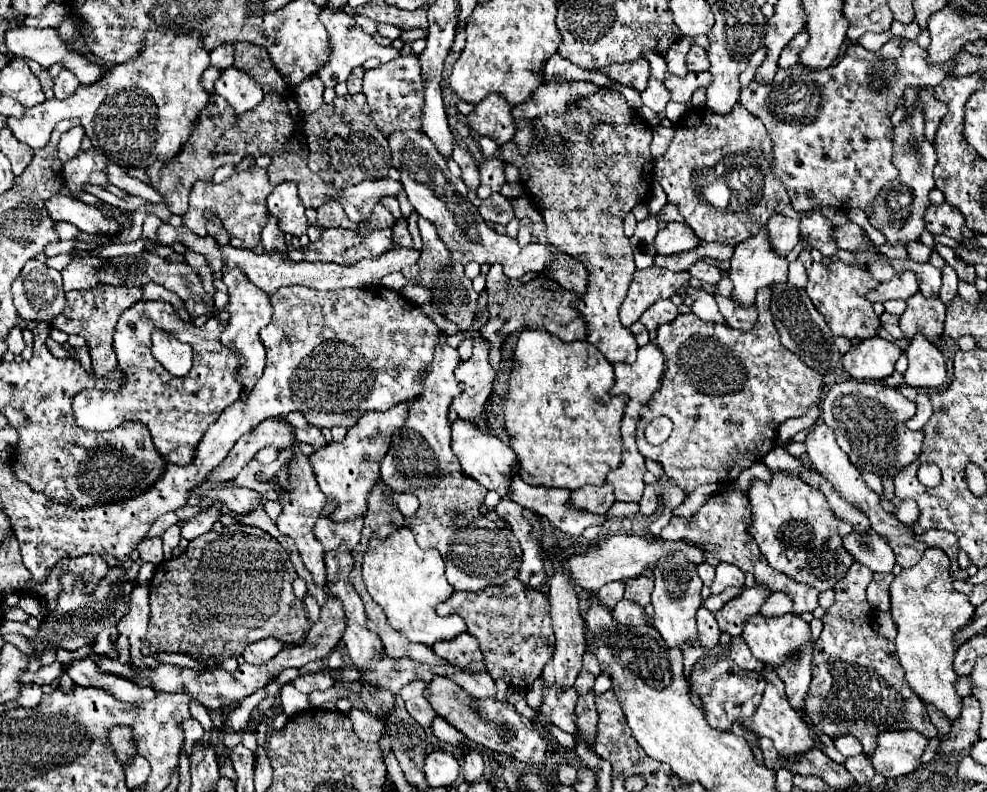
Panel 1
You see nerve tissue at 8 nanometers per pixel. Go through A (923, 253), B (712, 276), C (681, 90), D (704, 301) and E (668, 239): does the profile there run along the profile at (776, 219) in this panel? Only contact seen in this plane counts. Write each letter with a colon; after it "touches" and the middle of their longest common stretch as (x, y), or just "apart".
A: apart
B: apart
C: apart
D: apart
E: apart

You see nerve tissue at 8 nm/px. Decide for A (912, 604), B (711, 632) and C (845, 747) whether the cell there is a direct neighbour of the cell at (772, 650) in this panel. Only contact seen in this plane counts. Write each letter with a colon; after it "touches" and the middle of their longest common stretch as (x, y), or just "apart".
A: apart
B: apart
C: apart

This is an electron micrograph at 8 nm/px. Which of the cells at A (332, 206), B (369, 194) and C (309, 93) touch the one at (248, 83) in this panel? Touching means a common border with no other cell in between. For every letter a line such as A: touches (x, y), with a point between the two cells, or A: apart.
A: apart
B: touches (255, 80)
C: apart

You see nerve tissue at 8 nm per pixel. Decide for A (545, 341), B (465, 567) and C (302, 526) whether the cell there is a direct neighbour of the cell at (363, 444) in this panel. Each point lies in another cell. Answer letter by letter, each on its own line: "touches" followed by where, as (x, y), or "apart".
A: apart
B: touches (389, 444)
C: touches (316, 479)

